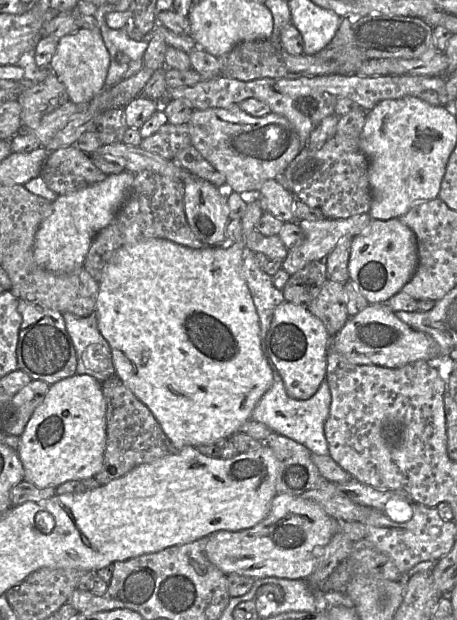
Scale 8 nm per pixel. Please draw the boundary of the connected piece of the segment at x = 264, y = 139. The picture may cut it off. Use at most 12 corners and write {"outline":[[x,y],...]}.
{"outline":[[193,110],[191,144],[255,199],[303,149],[284,117]]}

